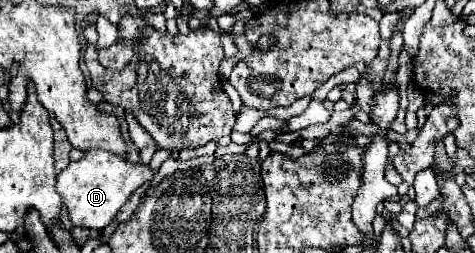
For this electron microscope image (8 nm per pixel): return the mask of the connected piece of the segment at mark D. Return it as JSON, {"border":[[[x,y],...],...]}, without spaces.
{"border":[[[92,149],[78,161],[70,161],[68,167],[58,175],[56,191],[68,207],[70,221],[84,229],[104,229],[122,205],[128,203],[132,193],[152,179],[152,171],[146,165],[134,165],[120,155],[112,155],[104,149]]]}

